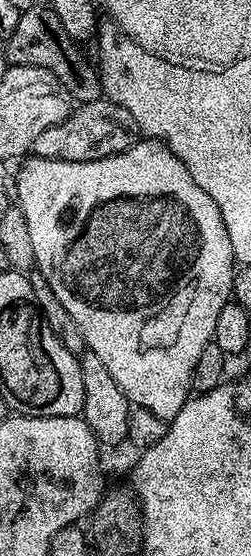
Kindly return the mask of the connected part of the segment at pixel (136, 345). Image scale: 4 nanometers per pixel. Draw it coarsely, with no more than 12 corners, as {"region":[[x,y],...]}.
{"region":[[163,140],[32,156],[36,268],[129,405],[172,421],[232,300]]}

